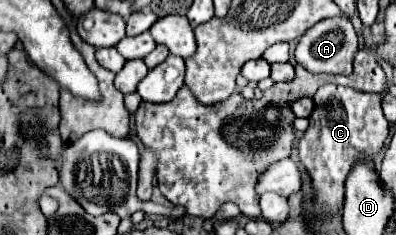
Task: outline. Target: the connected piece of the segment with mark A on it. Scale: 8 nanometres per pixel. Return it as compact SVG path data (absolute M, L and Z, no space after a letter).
M330 17L322 19L314 27L310 27L296 47L296 61L310 73L340 73L350 75L352 73L352 61L358 51L358 37L352 27L352 23L346 17Z

